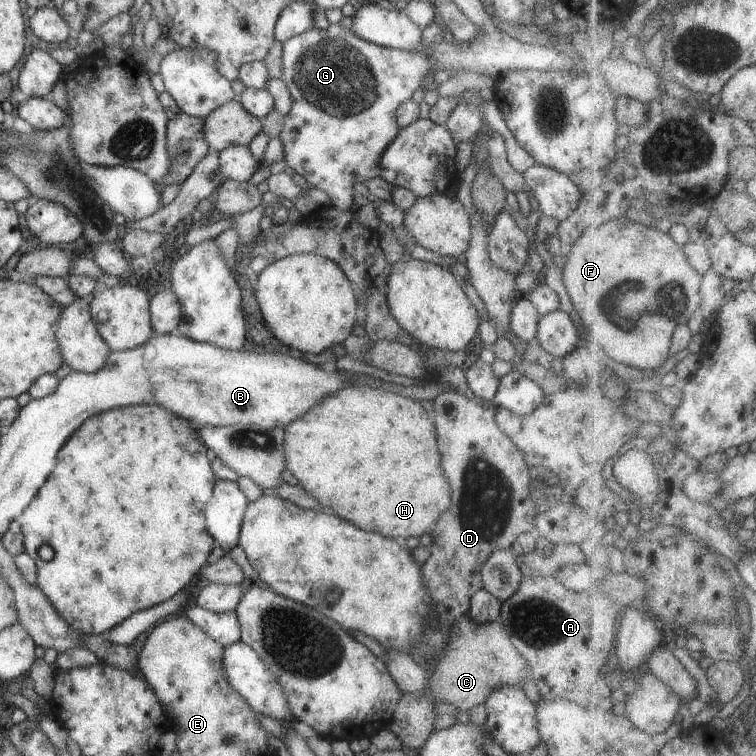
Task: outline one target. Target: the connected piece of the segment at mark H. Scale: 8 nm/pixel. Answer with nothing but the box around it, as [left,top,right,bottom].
[283,385,451,540]

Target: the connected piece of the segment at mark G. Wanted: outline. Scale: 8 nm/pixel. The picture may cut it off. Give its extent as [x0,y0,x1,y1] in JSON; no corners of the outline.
[279,23,431,209]

